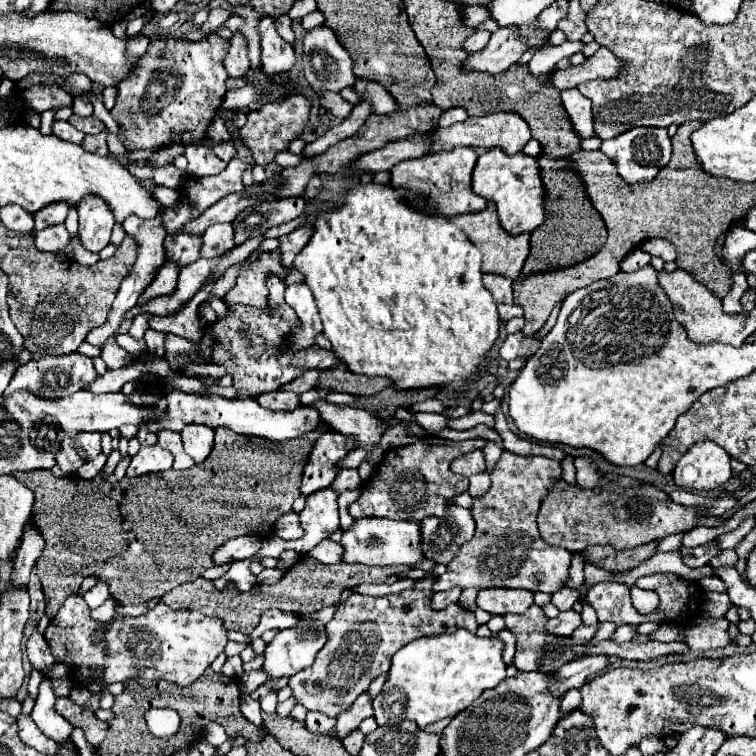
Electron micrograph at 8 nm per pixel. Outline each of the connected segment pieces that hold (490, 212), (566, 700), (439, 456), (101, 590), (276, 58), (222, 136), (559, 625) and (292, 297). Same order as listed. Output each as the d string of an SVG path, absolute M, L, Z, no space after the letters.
M488 202L486 210L476 212L476 214L460 214L452 218L454 224L458 224L458 228L462 228L466 232L466 236L476 244L476 248L482 252L482 272L484 274L502 274L510 280L516 280L516 276L520 276L520 270L524 266L524 260L530 254L530 232L524 234L508 234L498 220L498 212L496 212L496 204Z
M572 688L572 690L568 690L566 694L564 694L564 698L562 698L562 716L564 714L568 714L568 712L572 712L574 708L578 708L578 704L582 702L582 696L580 696L580 690L578 688Z
M440 436L420 438L404 448L390 448L384 454L384 460L378 464L376 474L368 480L360 492L360 498L348 506L348 512L354 520L368 516L384 516L394 520L420 522L426 516L444 516L448 500L468 488L468 478L450 470L450 462L456 456L484 448L486 440L464 440L454 442Z
M98 582L90 592L84 594L84 598L86 598L86 602L88 602L90 608L100 606L108 596L110 596L110 590L108 590L108 584L106 582Z
M262 16L258 22L258 34L260 34L260 60L262 68L268 74L286 72L294 66L294 50L292 46L276 32L274 22L268 16Z
M214 120L214 124L210 126L210 138L214 138L214 140L230 140L228 130L226 130L222 120Z
M566 610L548 622L548 632L570 636L580 624L582 624L582 614L576 610Z
M292 284L286 288L286 304L296 312L302 326L292 336L292 348L306 348L314 344L314 336L322 332L320 314L314 304L314 296L306 284Z

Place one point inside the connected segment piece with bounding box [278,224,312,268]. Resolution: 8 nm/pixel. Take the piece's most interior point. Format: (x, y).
(291, 244)

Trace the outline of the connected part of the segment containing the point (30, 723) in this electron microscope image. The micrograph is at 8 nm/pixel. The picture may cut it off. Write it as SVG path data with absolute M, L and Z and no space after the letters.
M20 712L16 718L16 724L18 724L18 734L24 740L24 744L30 744L32 748L38 748L40 752L46 752L46 754L54 754L58 750L58 744L40 732L32 716Z

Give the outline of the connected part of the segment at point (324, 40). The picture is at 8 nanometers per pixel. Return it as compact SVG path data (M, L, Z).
M320 24L312 30L304 30L304 52L302 52L302 62L304 62L304 76L310 84L310 88L318 94L324 90L332 90L332 92L340 92L346 86L354 84L354 72L352 72L352 60L348 56L348 52L340 46L340 42L336 40L334 32L330 32L330 28L326 24Z

